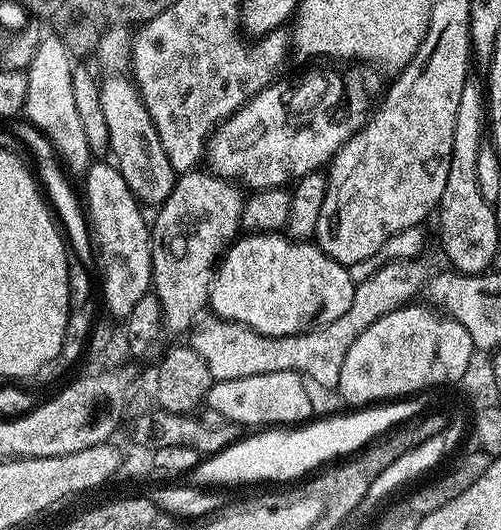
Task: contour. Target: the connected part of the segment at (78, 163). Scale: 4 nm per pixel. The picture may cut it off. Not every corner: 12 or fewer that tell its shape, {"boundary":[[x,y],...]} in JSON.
{"boundary":[[43,36],[25,70],[24,117],[67,174],[92,154],[72,96],[71,51]]}

